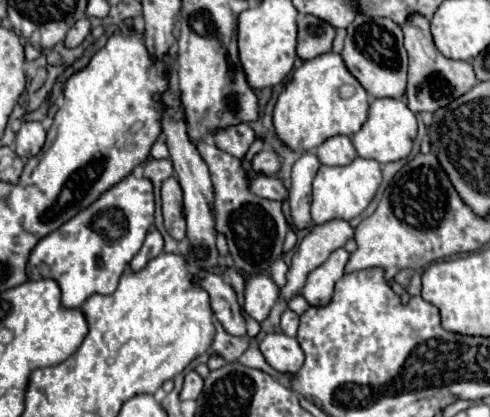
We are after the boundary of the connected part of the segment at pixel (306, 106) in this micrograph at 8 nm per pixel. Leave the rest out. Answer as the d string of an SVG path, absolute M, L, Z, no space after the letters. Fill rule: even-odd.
M326 52L312 60L306 60L300 68L292 72L290 82L286 84L274 106L274 128L276 136L294 152L308 152L318 148L324 140L332 136L356 134L366 122L366 116L368 116L366 90L344 68L340 54ZM342 84L352 84L356 88L356 94L348 100L342 100L336 92Z

